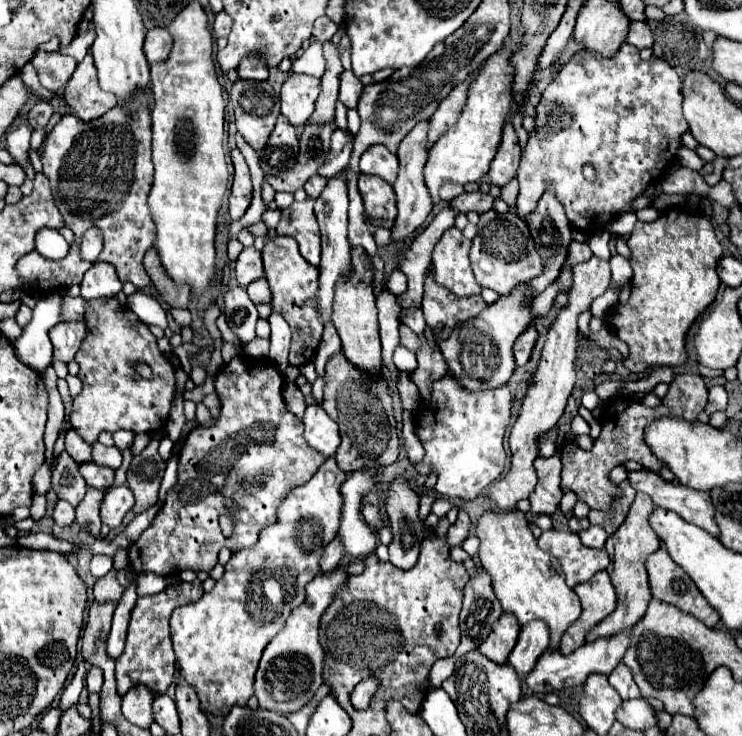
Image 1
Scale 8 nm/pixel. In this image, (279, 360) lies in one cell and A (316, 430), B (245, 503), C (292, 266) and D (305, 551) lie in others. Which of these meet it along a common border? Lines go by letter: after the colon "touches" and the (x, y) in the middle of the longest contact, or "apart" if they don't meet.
A: apart
B: touches (274, 366)
C: touches (290, 330)
D: apart

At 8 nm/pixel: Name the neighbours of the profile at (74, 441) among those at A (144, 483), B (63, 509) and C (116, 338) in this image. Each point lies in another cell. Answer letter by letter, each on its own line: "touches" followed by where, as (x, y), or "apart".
A: apart
B: apart
C: touches (81, 436)

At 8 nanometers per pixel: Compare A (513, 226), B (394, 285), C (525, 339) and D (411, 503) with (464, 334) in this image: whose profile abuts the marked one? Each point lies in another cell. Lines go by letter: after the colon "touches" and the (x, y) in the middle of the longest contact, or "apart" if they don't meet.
A: touches (513, 288)
B: apart
C: touches (514, 343)
D: apart

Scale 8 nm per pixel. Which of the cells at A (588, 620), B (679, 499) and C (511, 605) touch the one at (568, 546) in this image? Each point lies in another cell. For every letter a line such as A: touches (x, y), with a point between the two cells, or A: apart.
A: touches (589, 578)
B: apart
C: touches (558, 562)

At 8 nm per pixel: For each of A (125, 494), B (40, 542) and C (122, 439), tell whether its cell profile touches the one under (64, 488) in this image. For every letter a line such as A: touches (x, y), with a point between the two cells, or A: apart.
A: apart
B: apart
C: apart

